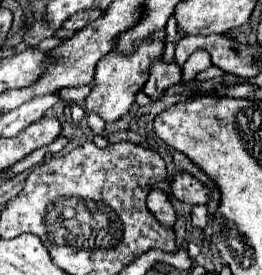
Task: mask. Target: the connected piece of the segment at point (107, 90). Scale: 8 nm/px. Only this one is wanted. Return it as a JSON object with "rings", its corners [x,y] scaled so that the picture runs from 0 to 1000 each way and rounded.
{"rings":[[[618,109],[618,124],[588,124],[573,153],[527,153],[527,182],[511,182],[496,211],[450,211],[450,196],[435,189],[405,196],[374,225],[366,276],[359,276],[359,327],[336,342],[321,371],[328,407],[366,407],[374,422],[389,422],[397,444],[443,444],[450,429],[466,429],[496,400],[519,335],[534,335],[542,313],[557,305],[573,276],[573,225],[618,211],[626,160],[634,160],[634,109]]]}

